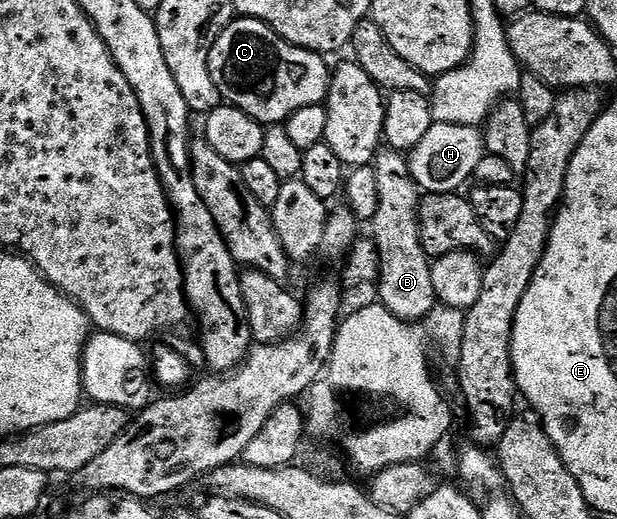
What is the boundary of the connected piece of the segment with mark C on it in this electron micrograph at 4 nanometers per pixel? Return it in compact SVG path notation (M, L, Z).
M249 16L243 18L234 18L224 27L222 34L218 34L218 38L214 42L214 46L210 50L210 78L214 78L214 86L218 86L218 94L221 101L231 104L232 107L242 110L246 114L250 114L250 118L254 118L262 125L283 124L285 120L290 118L290 114L294 114L294 110L300 110L302 106L314 106L315 104L324 104L328 98L328 82L330 79L330 64L327 64L325 57L318 52L311 52L305 48L296 48L290 42L283 40L274 29L266 26L260 20L255 20Z

